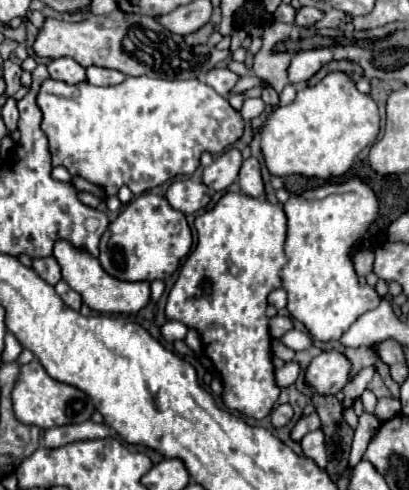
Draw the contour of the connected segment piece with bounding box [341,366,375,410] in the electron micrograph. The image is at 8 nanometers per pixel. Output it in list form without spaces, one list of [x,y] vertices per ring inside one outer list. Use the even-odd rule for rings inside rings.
[[[369,366],[369,368],[363,368],[359,374],[355,374],[355,376],[347,382],[347,386],[343,388],[345,398],[343,398],[343,402],[341,402],[341,406],[343,406],[345,410],[347,410],[347,408],[353,408],[355,400],[361,398],[361,394],[365,392],[367,384],[369,384],[371,378],[373,378],[373,374],[375,374],[375,368]]]

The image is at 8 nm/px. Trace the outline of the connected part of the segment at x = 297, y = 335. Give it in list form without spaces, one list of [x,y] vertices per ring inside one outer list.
[[[289,330],[285,336],[273,338],[273,344],[277,344],[277,342],[285,344],[291,350],[307,350],[311,346],[311,340],[307,338],[307,334],[299,332],[299,330]]]

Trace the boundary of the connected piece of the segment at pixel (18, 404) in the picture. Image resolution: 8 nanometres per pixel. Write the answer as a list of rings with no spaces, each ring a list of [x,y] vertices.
[[[33,358],[29,364],[21,366],[21,376],[19,382],[13,388],[13,410],[19,422],[29,424],[29,426],[39,426],[41,430],[53,428],[53,426],[63,426],[63,424],[79,424],[91,420],[95,406],[91,398],[81,392],[79,388],[73,388],[69,384],[63,384],[59,380],[53,380],[41,362]]]

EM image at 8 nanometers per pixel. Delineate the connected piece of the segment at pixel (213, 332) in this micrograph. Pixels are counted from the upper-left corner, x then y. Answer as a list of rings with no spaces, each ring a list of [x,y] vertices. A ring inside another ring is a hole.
[[[227,192],[213,210],[207,210],[195,220],[197,246],[179,270],[179,278],[169,292],[165,316],[167,320],[181,320],[189,328],[197,328],[203,340],[207,356],[215,362],[223,376],[225,392],[223,400],[231,410],[239,410],[251,418],[265,418],[277,398],[279,386],[273,378],[272,338],[267,328],[267,294],[271,290],[283,288],[281,268],[287,262],[283,252],[287,218],[281,204],[271,204],[267,198],[251,198],[241,192]]]

